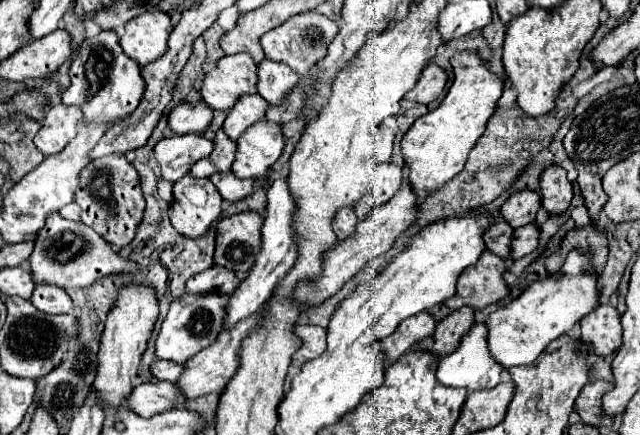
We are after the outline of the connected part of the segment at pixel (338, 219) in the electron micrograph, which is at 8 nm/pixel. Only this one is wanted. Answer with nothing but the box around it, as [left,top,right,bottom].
[333,207,357,239]

